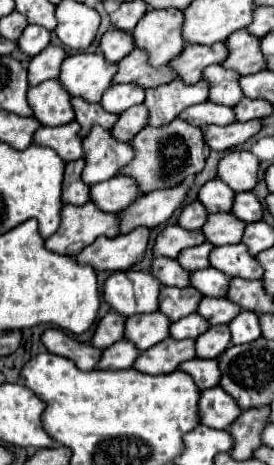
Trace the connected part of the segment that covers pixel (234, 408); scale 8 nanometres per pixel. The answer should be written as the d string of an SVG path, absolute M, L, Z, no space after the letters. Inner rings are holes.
M215 386L201 390L199 398L201 424L217 430L229 430L229 424L233 424L239 418L239 414L241 414L239 404L235 404L235 400L231 400L231 396L223 392L223 388Z

